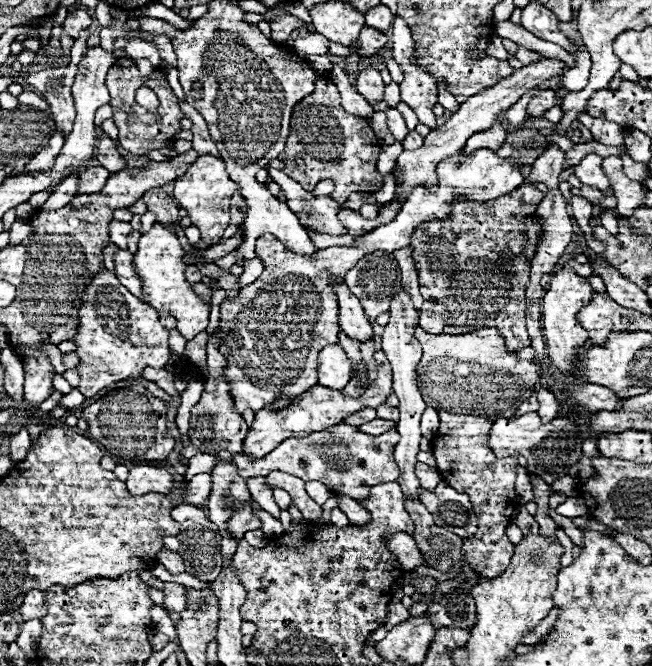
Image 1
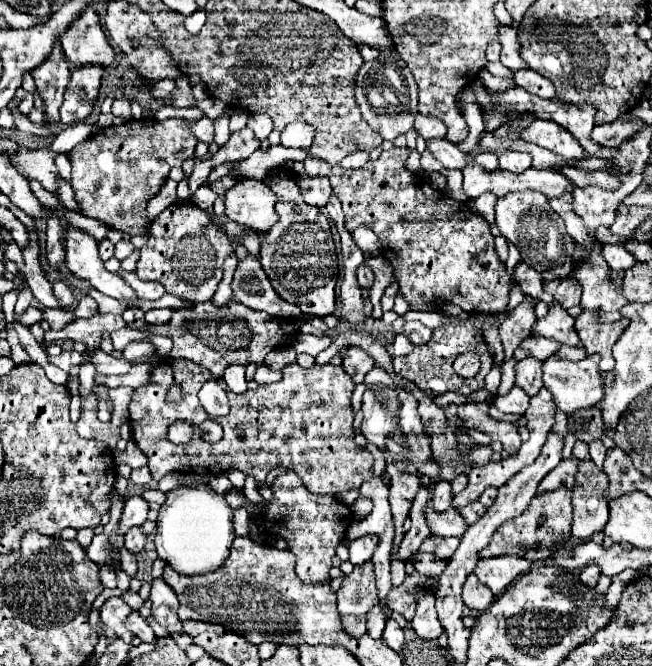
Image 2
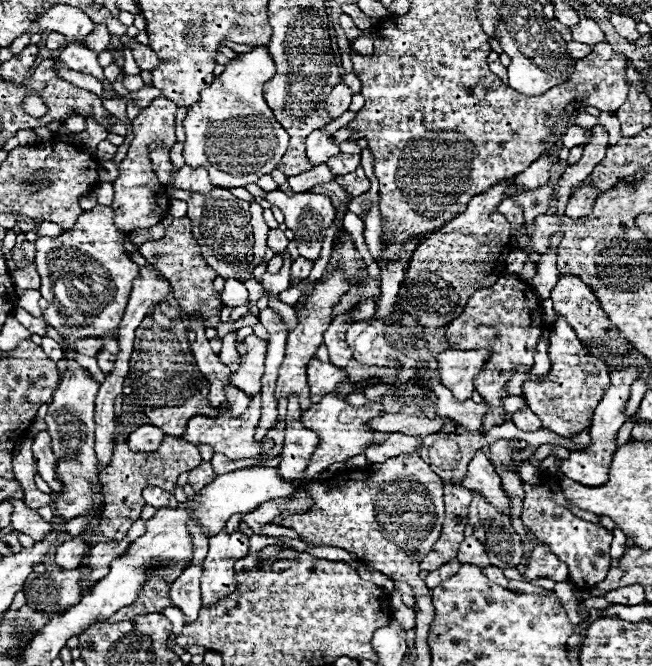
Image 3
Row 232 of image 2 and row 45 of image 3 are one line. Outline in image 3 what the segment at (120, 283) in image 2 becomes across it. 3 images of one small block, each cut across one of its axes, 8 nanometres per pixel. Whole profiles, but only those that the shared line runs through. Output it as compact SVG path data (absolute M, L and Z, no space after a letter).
M80 40L70 42L68 46L64 46L60 60L68 64L70 70L78 70L84 74L92 74L98 80L102 80L102 66L98 64L98 54L94 50L90 50L88 46L84 46Z

